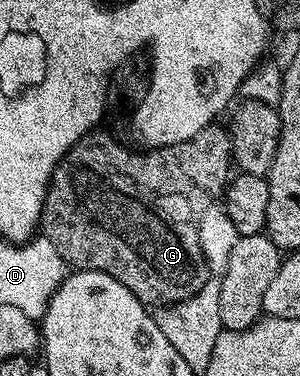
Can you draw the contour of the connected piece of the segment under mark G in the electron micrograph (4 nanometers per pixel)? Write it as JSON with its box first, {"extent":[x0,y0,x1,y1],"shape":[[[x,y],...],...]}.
{"extent":[41,125,232,309],"shape":[[[211,125],[200,129],[200,133],[196,133],[196,137],[183,143],[153,149],[134,149],[138,151],[129,151],[124,144],[117,143],[110,135],[86,134],[79,143],[72,145],[72,149],[68,149],[66,156],[59,161],[52,173],[50,188],[46,191],[46,204],[42,206],[41,234],[48,241],[52,241],[52,245],[56,245],[60,257],[64,257],[64,261],[71,268],[80,271],[99,271],[108,273],[108,277],[116,277],[116,281],[120,281],[120,285],[128,285],[128,289],[132,289],[132,293],[136,293],[139,301],[151,309],[169,307],[171,304],[184,302],[186,298],[192,297],[201,290],[208,276],[205,252],[200,245],[201,215],[206,213],[210,207],[215,206],[217,199],[214,198],[217,195],[219,198],[223,194],[228,183],[228,176],[232,171],[230,136],[225,126],[218,126]]]}

